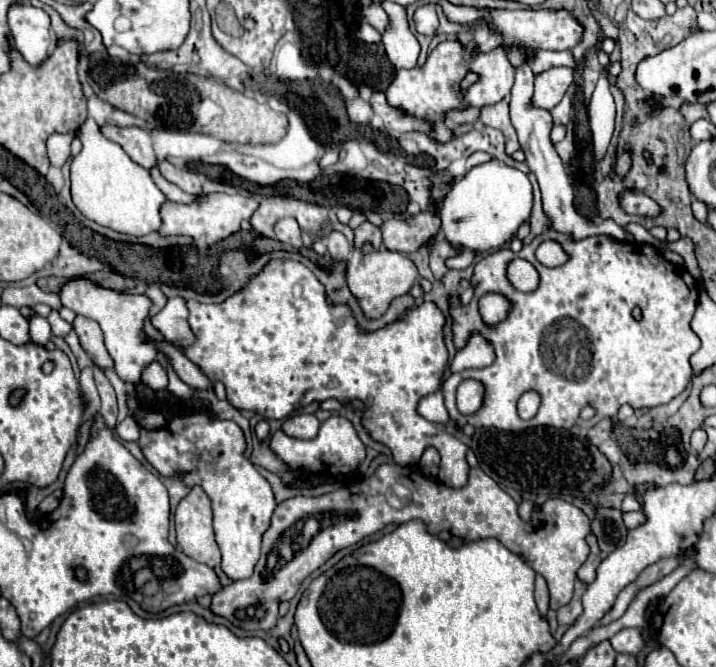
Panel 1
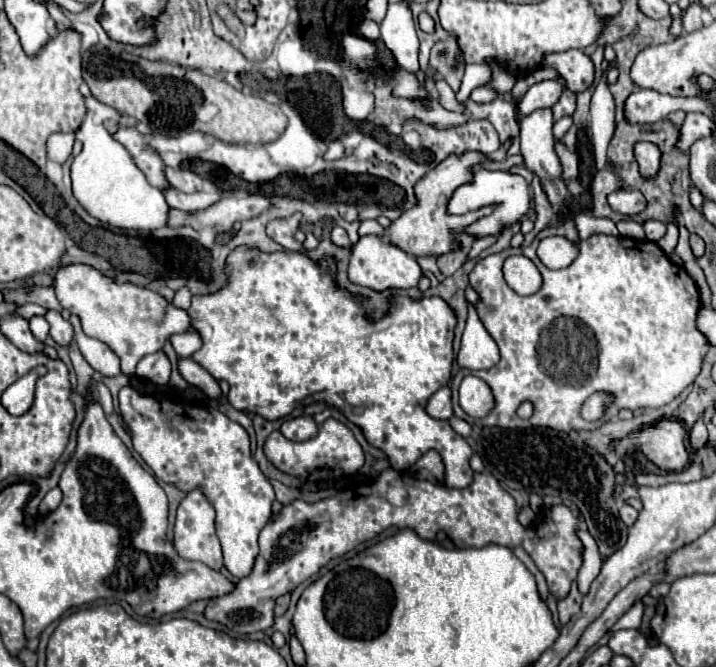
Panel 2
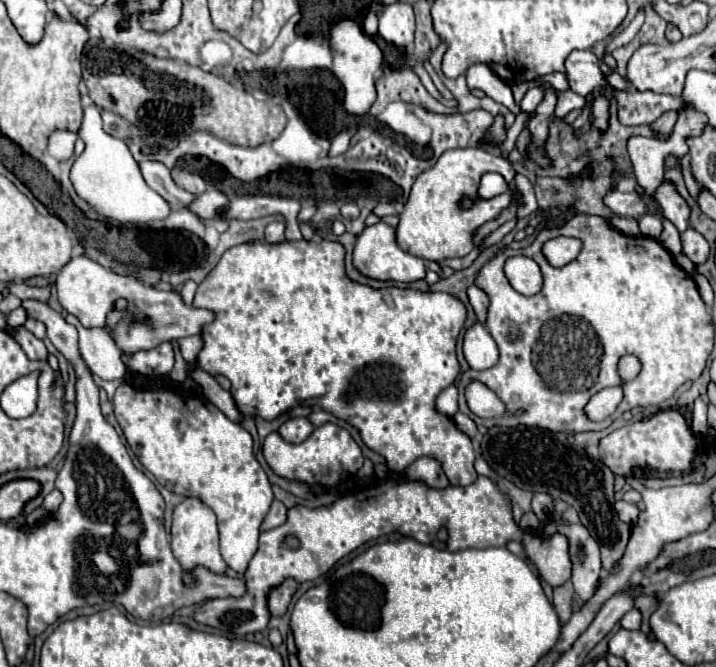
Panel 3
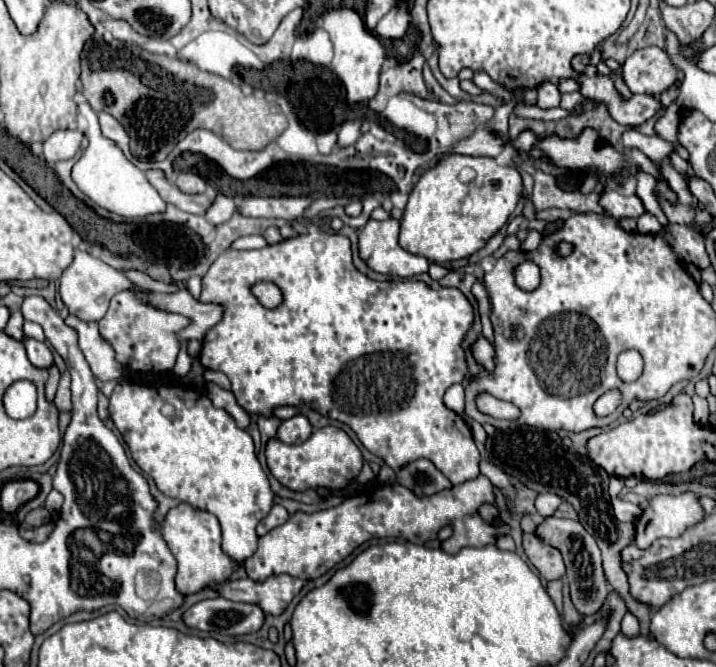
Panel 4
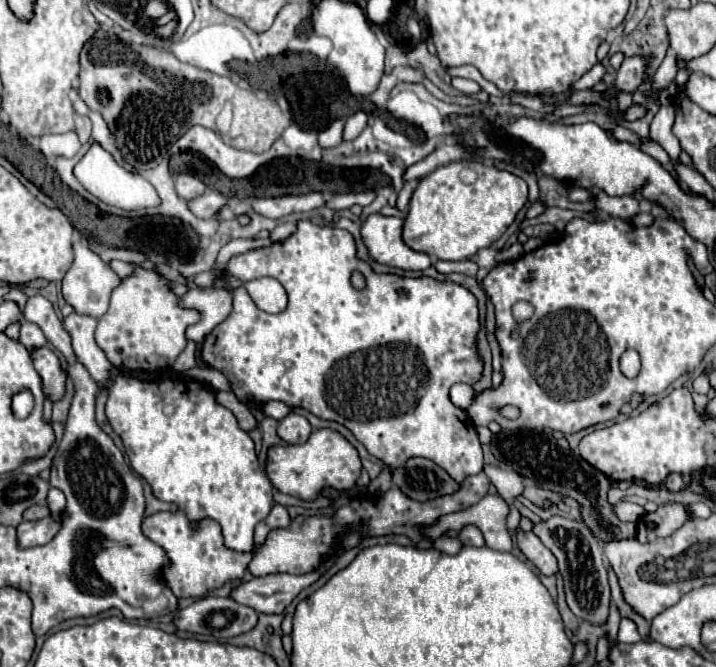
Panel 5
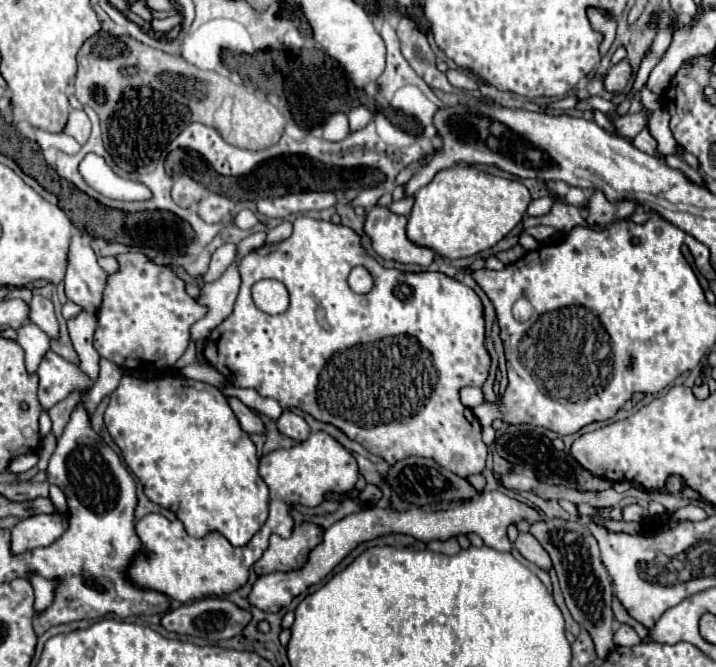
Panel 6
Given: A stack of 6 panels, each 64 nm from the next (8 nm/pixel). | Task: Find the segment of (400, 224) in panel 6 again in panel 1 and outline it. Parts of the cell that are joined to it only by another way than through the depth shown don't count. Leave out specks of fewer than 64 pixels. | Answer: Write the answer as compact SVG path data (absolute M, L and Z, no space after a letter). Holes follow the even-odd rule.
M366 244L362 250L354 250L350 254L346 282L366 318L380 318L388 310L390 302L396 296L406 294L414 286L416 280L418 280L418 270L406 254L388 252L386 248L374 250L370 244Z

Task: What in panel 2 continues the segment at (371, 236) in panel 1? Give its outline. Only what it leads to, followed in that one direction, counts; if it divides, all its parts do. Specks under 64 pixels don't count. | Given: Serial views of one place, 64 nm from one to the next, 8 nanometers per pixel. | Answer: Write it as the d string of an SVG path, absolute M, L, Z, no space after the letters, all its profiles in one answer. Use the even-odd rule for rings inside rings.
M364 220L364 222L360 224L360 228L358 228L358 234L360 234L360 236L374 234L374 236L378 236L378 238L382 238L382 240L384 240L386 230L384 230L376 220Z

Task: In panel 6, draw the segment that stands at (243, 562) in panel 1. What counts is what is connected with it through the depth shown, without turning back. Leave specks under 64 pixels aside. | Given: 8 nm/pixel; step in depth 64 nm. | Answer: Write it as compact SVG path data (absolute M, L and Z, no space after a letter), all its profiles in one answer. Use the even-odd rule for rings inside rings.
M122 376L118 388L110 394L104 422L110 436L120 446L130 472L144 484L146 496L174 510L190 536L200 538L216 530L232 546L246 546L268 518L270 490L258 474L256 446L240 428L232 408L228 408L226 396L218 388L184 376L166 376L158 380Z

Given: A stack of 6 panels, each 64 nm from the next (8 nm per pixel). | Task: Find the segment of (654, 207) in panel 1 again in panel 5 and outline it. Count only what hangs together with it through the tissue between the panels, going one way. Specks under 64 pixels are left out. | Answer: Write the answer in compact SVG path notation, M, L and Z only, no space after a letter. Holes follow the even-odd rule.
M600 190L596 194L596 210L602 210L602 212L616 216L616 218L630 220L640 212L640 204L630 194L624 194L618 198L618 196L608 196L604 190Z

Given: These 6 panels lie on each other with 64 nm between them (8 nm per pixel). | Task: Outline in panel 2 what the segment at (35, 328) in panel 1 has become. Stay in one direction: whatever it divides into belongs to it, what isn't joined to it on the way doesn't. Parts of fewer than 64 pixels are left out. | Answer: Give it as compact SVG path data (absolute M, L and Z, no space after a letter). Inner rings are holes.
M34 316L34 318L30 318L30 330L32 330L34 338L38 338L40 342L44 342L46 336L48 336L50 326L48 326L46 318L42 318L42 316Z

